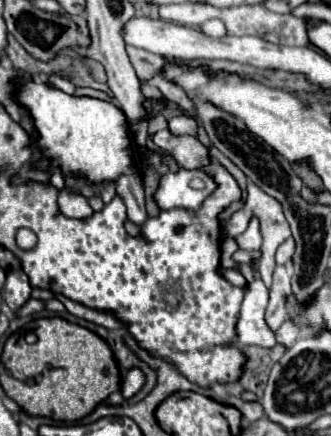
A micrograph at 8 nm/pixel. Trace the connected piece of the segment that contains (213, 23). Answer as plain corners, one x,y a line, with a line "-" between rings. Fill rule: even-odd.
218,18
206,20
206,22
200,26
200,30
202,30
204,34
208,34
208,36
224,36
224,34
226,34
226,28
224,28
222,20
218,20

